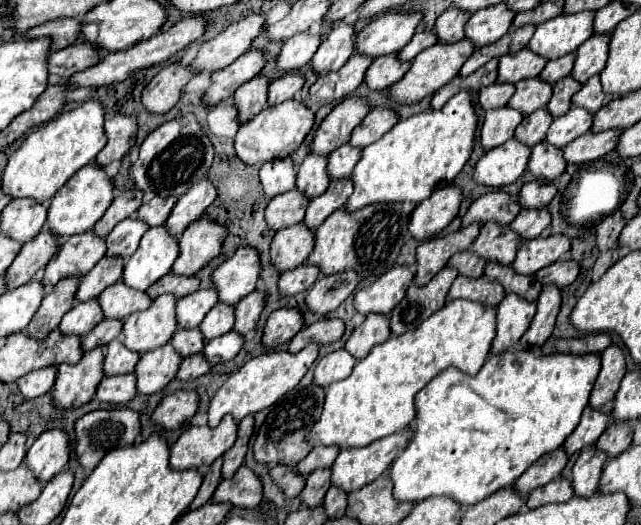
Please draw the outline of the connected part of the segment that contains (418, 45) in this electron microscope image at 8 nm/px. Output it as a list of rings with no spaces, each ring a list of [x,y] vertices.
[[[419,30],[419,32],[415,32],[415,36],[411,38],[411,42],[409,42],[401,52],[397,52],[397,58],[399,58],[401,62],[411,62],[419,52],[423,52],[425,48],[429,48],[429,46],[433,46],[433,44],[437,44],[435,32]]]

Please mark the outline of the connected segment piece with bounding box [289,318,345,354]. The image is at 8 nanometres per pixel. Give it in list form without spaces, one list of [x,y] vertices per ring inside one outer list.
[[[319,320],[307,328],[303,328],[299,334],[293,336],[293,340],[289,342],[289,352],[297,354],[301,348],[305,348],[307,344],[315,342],[315,344],[331,344],[337,342],[345,332],[345,324],[343,320]]]

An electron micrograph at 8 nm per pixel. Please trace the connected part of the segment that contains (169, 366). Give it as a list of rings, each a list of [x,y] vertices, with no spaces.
[[[165,344],[161,348],[155,348],[153,352],[143,354],[135,366],[137,392],[147,396],[161,392],[169,384],[169,380],[175,378],[179,364],[181,356],[177,356],[171,344]]]

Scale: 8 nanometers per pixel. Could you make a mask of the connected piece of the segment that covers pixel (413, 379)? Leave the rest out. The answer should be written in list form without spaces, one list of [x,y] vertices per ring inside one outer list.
[[[453,300],[453,302],[445,304],[439,312],[429,316],[413,332],[393,336],[387,342],[375,346],[367,358],[363,358],[355,364],[349,378],[327,386],[321,418],[315,422],[315,426],[307,434],[307,442],[311,446],[317,446],[317,444],[319,446],[339,446],[343,450],[343,448],[367,446],[373,440],[379,440],[379,438],[385,438],[385,436],[397,432],[401,426],[407,426],[415,416],[413,396],[421,388],[425,388],[435,376],[439,376],[447,368],[457,368],[463,374],[475,376],[487,360],[493,336],[495,336],[495,308],[483,306],[479,302],[469,302],[469,300]]]

